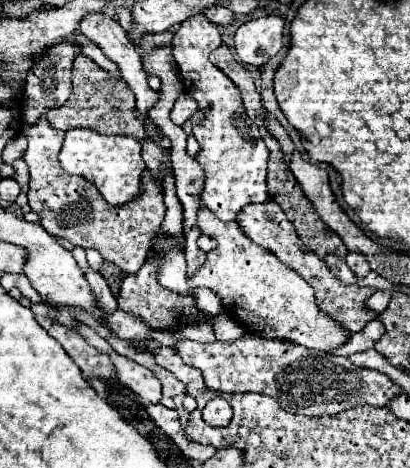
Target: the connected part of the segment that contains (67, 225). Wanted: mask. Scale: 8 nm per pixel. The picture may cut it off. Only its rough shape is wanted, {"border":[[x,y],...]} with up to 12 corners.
{"border":[[26,127],[30,209],[54,237],[126,273],[164,219],[150,171],[142,199],[106,207],[60,167],[64,133]]}

